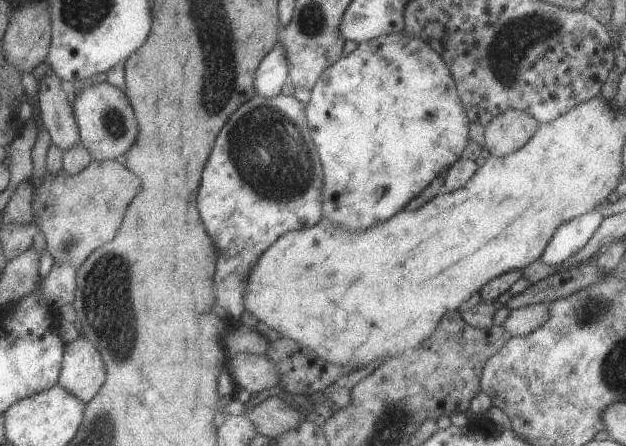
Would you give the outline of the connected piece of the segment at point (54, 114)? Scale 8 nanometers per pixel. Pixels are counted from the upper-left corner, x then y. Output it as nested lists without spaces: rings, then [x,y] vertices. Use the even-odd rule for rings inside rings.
[[[52,68],[38,80],[37,101],[43,125],[48,129],[52,143],[65,149],[81,142],[81,129],[74,104],[69,99],[69,89]]]

